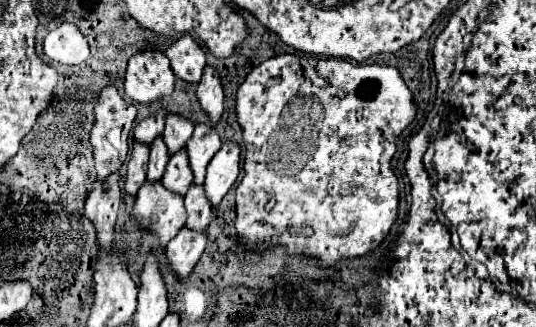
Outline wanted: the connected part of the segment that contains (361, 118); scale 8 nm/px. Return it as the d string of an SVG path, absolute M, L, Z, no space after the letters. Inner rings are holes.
M286 53L286 55L278 55L278 57L272 57L272 59L264 61L264 63L258 65L258 67L254 67L252 73L246 77L246 81L238 87L238 93L236 93L236 117L238 117L238 123L240 123L240 127L242 127L242 137L244 137L244 147L246 147L246 159L244 159L244 173L246 173L246 175L244 175L244 179L240 181L240 185L236 187L236 223L234 223L234 225L236 225L238 237L240 237L240 245L246 247L246 243L250 243L250 249L256 249L256 231L262 231L262 249L284 247L284 249L286 249L290 255L294 255L294 257L314 259L316 265L318 265L320 269L328 269L328 267L334 267L334 265L336 265L338 261L342 261L342 259L362 257L362 255L374 251L374 249L384 241L384 237L388 235L390 227L392 227L392 225L396 223L396 219L398 219L400 185L398 185L398 177L396 177L394 171L392 171L392 157L396 155L396 139L398 139L398 135L400 135L400 133L414 121L416 113L418 113L418 105L416 105L416 101L414 101L414 95L412 95L412 91L408 89L408 85L404 83L400 71L394 69L394 67L380 67L380 65L350 65L350 69L342 69L338 89L334 89L334 87L316 87L316 85L304 75L304 69L302 69L302 65L300 65L300 57L298 57L298 55L290 55L290 53Z

